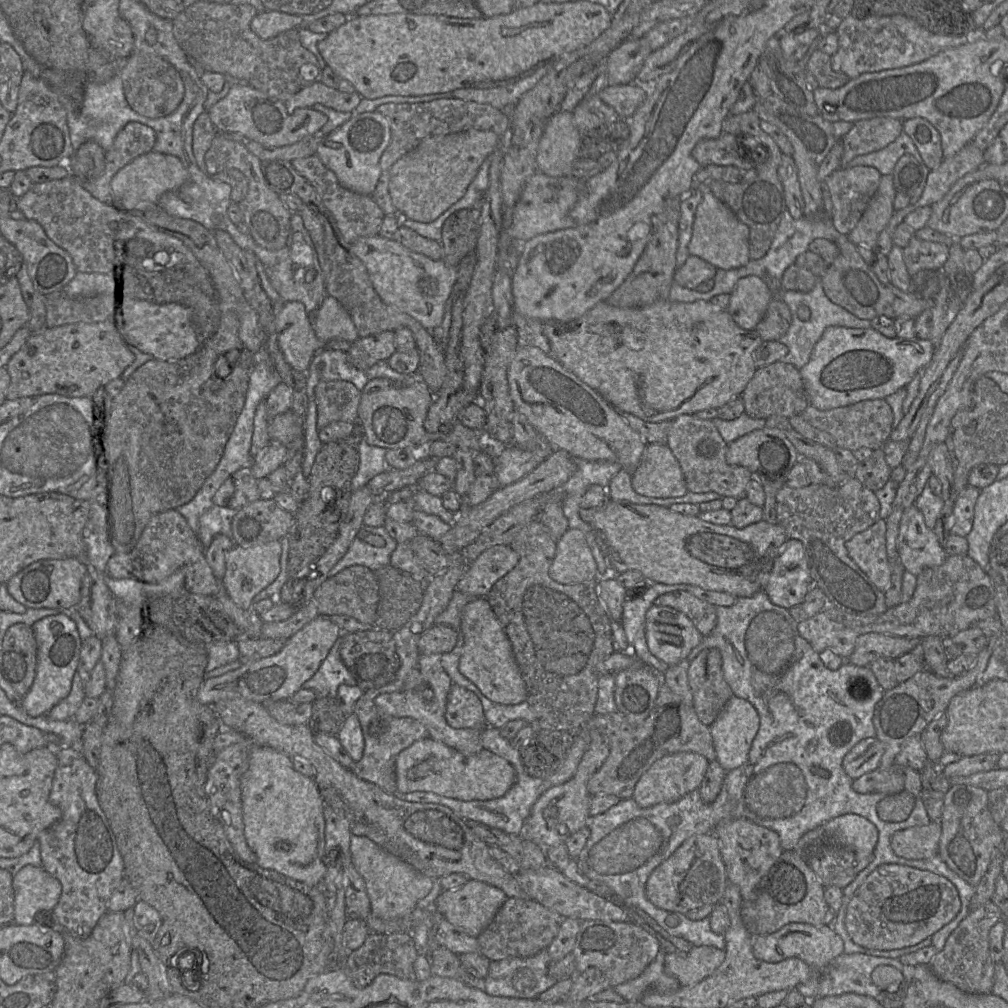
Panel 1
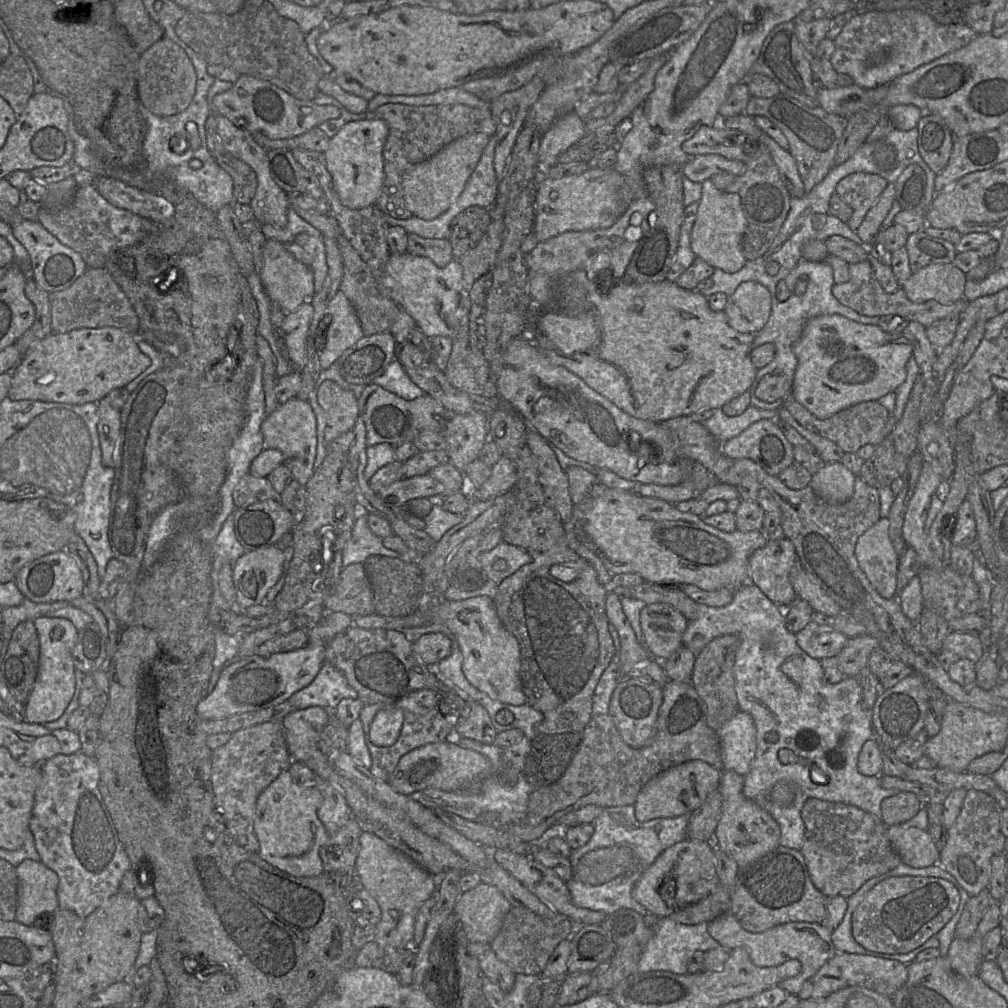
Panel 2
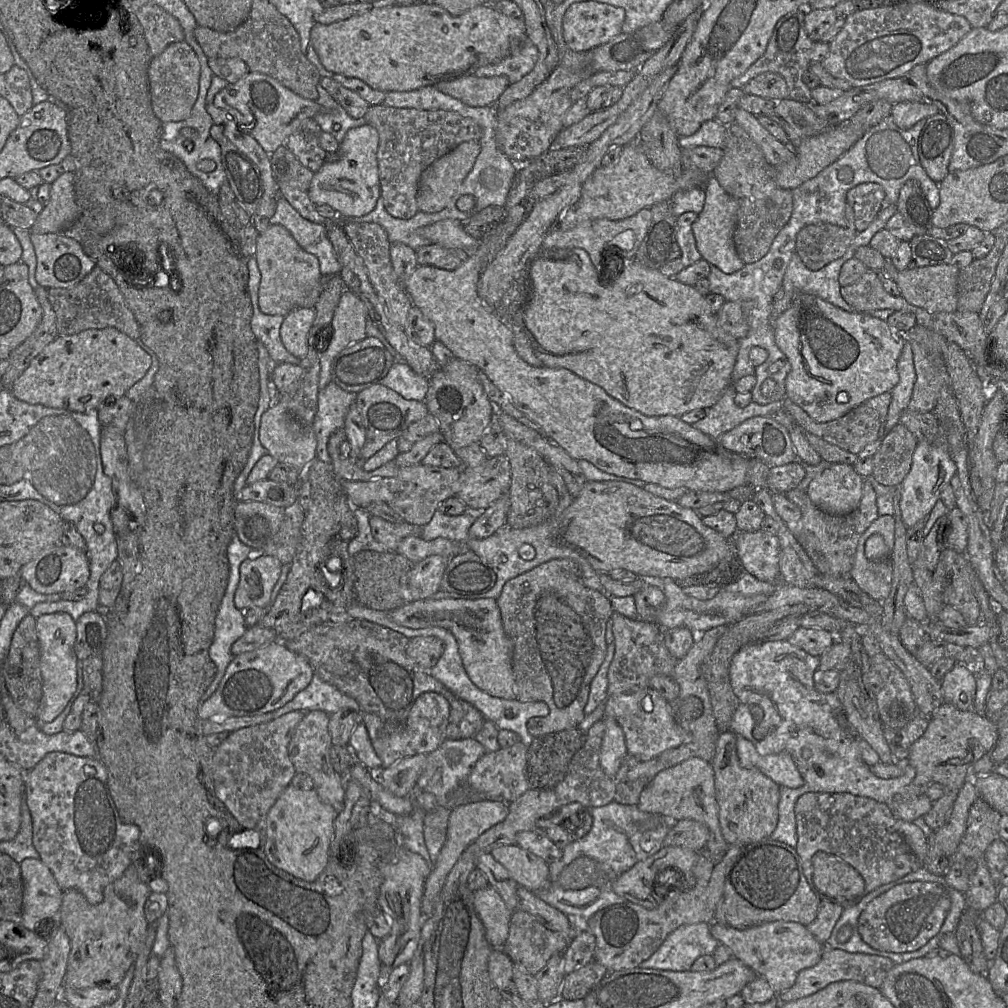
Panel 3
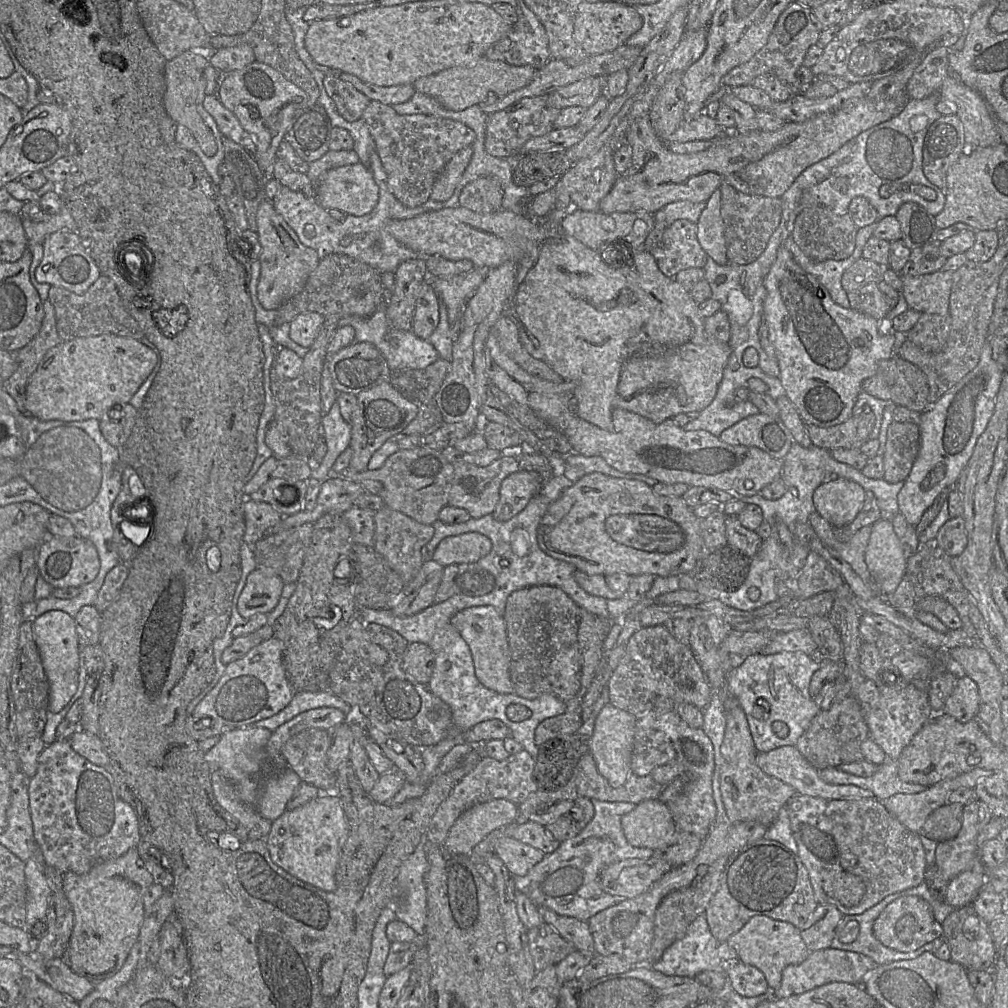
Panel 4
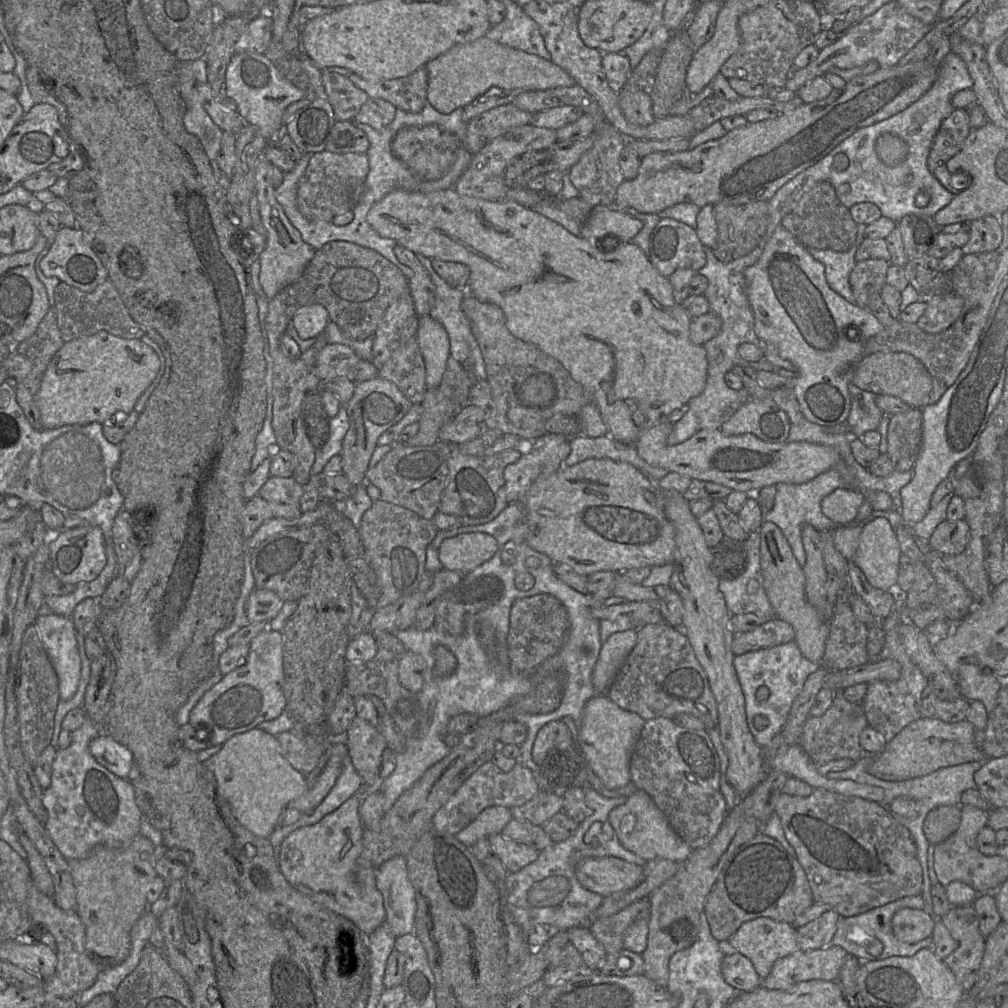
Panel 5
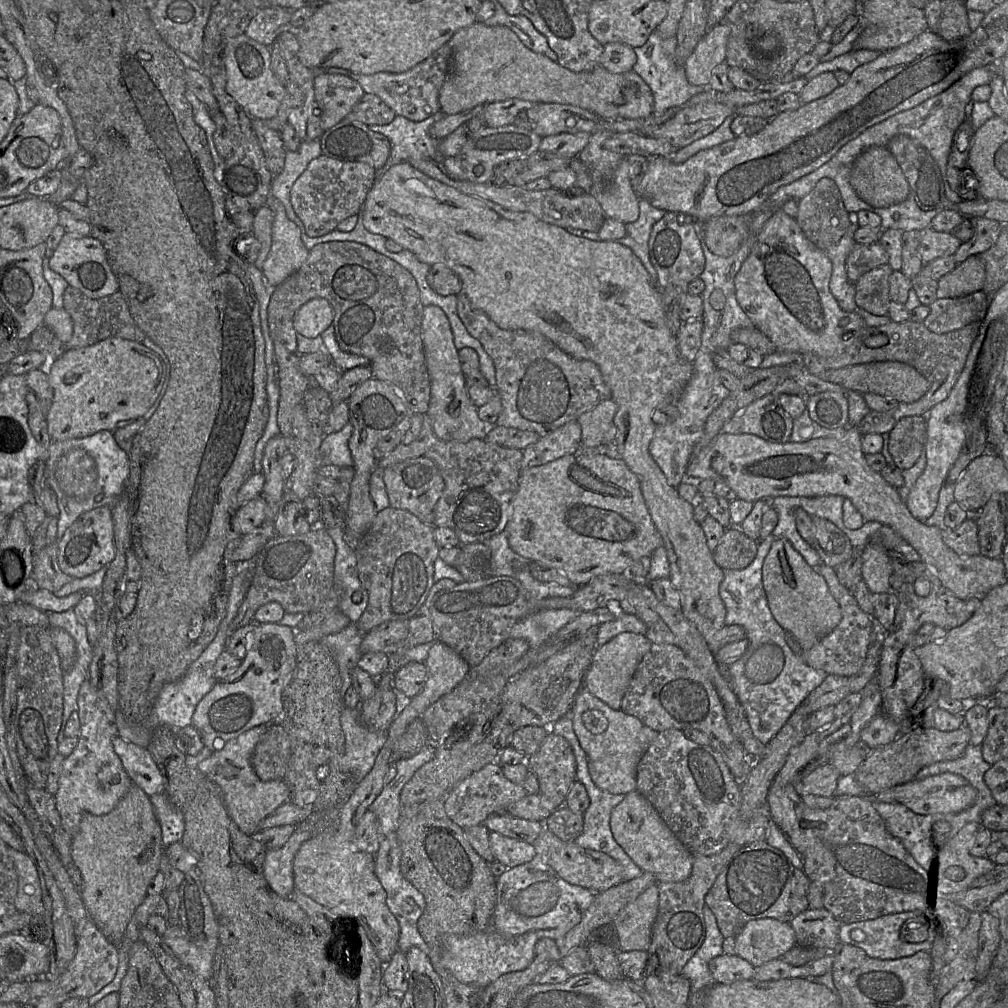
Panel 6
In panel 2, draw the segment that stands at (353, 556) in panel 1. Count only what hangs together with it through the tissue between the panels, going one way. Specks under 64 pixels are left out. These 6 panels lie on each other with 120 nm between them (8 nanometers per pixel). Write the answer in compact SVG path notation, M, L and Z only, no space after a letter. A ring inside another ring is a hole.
M359 512L356 516L351 537L342 551L342 566L363 563L371 555L400 558L401 555L385 548L382 539L376 536L367 523L367 513Z

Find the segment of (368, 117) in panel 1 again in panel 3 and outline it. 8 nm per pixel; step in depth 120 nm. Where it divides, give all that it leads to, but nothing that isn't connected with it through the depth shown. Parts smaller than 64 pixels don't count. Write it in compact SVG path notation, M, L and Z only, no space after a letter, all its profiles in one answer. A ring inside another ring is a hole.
M365 124L348 130L337 151L338 159L325 161L314 173L308 190L311 201L315 205L331 206L341 218L356 218L370 213L380 197L378 147L379 135L373 126Z

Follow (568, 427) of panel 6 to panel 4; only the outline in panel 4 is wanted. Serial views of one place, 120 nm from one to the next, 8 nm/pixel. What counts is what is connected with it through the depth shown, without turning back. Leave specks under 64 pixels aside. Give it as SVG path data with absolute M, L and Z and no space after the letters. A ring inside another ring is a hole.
M519 470L507 476L500 486L500 497L491 514L494 519L505 522L522 511L543 485L535 471Z

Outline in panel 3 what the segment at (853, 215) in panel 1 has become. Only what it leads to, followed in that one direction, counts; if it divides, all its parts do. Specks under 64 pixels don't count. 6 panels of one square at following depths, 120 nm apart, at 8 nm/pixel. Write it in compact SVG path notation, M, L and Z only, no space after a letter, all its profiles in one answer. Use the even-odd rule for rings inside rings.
M861 183L849 189L846 201L854 211L854 226L857 232L866 229L884 206L885 192L877 183Z

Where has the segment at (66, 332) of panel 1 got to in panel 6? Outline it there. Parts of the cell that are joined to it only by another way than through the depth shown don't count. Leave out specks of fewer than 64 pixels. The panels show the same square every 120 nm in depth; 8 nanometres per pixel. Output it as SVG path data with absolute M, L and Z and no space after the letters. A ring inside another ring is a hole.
M110 337L93 345L82 348L66 349L58 358L49 361L46 368L41 369L43 369L43 371L46 373L49 385L53 390L53 401L46 413L47 431L53 442L59 442L73 438L83 438L101 430L113 432L118 427L125 426L135 419L142 417L157 399L157 396L161 390L160 381L163 376L160 360L152 350L144 346L141 342L118 337Z

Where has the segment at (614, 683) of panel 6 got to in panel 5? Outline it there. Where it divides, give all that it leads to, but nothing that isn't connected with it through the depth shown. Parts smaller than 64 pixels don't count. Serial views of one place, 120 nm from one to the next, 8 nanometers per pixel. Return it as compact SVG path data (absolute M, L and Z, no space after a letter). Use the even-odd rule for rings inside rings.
M637 629L612 634L601 646L592 673L597 695L606 694L637 642Z

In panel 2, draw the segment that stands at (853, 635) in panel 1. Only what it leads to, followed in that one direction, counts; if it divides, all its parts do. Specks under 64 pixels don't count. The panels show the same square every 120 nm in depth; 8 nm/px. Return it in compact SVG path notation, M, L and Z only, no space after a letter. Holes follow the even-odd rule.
M812 620L795 636L798 646L818 660L837 656L849 639L846 635Z

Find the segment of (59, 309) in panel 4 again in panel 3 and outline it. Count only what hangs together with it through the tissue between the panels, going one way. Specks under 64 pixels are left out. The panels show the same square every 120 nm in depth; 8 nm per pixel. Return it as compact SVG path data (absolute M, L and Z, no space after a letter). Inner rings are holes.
M95 266L78 284L70 288L48 289L48 299L55 311L58 336L77 334L87 329L116 328L134 340L140 339L137 320L125 303L115 281Z

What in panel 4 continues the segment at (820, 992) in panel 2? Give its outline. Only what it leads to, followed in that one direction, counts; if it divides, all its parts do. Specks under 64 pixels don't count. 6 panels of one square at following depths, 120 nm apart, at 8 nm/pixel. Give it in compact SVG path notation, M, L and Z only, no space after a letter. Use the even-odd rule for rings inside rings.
M832 947L811 951L807 958L798 964L791 964L782 971L781 983L772 989L776 998L786 998L799 995L830 982L847 982L862 984L862 981L877 964L870 957L854 952Z

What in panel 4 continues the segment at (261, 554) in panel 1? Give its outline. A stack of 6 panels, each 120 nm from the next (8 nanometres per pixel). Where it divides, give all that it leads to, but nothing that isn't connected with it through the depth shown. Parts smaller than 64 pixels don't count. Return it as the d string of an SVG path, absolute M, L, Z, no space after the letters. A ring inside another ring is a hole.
M256 568L248 575L239 596L239 613L246 619L261 613L269 614L279 602L284 584L279 576L267 576Z

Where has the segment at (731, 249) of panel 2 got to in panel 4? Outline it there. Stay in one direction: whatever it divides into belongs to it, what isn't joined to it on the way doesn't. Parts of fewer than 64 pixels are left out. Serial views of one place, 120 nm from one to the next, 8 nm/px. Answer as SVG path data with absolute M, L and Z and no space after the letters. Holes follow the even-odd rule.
M716 189L705 203L696 224L697 239L706 252L717 264L729 263L724 237L724 223L720 212L721 193Z

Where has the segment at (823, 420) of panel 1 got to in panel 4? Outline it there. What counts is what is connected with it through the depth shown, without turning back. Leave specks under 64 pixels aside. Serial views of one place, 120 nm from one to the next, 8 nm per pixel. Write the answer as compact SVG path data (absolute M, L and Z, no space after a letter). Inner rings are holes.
M863 405L864 411L853 414L845 422L829 427L820 427L805 423L805 429L813 445L831 450L836 447L859 449L869 439L869 434L875 423L875 415L869 405Z

